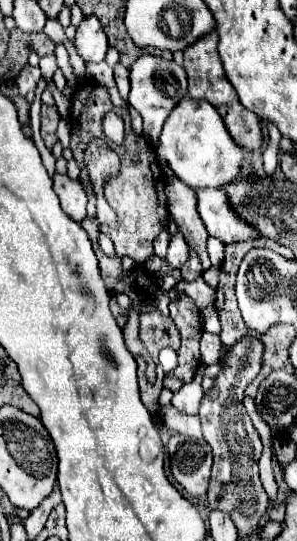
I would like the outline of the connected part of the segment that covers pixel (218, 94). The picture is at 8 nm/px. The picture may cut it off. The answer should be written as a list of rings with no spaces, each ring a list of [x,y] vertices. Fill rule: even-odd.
[[[211,31],[211,33],[203,35],[201,39],[197,39],[191,47],[185,47],[185,51],[183,51],[183,55],[185,55],[183,69],[187,71],[187,77],[189,77],[189,95],[191,95],[191,99],[209,101],[219,111],[219,115],[223,117],[223,121],[225,121],[225,125],[229,129],[229,135],[237,143],[241,143],[241,147],[245,147],[249,151],[259,149],[261,143],[263,143],[261,121],[259,121],[259,117],[255,113],[247,111],[239,103],[239,97],[235,95],[235,89],[231,87],[231,83],[225,77],[225,71],[223,71],[219,53],[217,53],[217,41],[219,41],[219,37],[215,35],[215,31]]]

